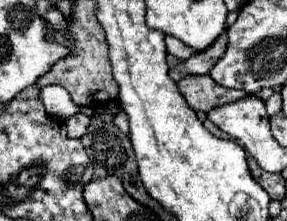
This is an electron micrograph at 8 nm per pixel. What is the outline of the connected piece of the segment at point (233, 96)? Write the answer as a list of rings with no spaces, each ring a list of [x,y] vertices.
[[[187,75],[177,83],[177,87],[195,111],[205,111],[205,113],[211,111],[213,107],[237,101],[247,95],[243,91],[229,91],[227,87],[213,83],[209,75]]]

